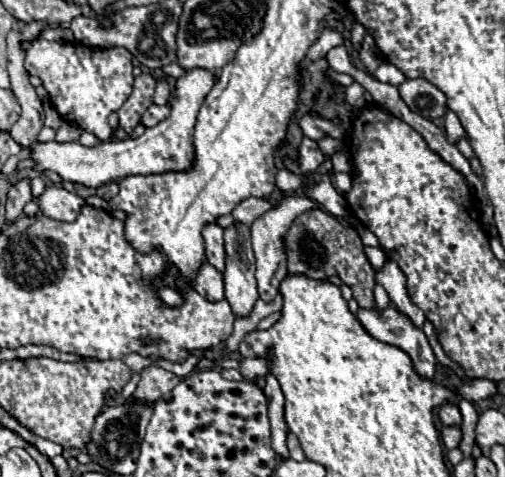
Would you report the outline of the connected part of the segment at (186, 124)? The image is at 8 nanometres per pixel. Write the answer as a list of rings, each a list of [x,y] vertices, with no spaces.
[[[188,69],[186,75],[176,79],[174,91],[170,97],[170,115],[160,121],[156,127],[146,129],[146,133],[138,139],[124,139],[124,141],[102,141],[96,147],[84,147],[78,141],[60,143],[60,141],[34,141],[30,145],[30,159],[36,163],[34,171],[54,171],[62,177],[62,181],[82,183],[86,187],[100,187],[110,181],[118,181],[126,175],[150,175],[162,171],[184,171],[190,167],[190,159],[194,159],[194,125],[198,111],[214,87],[216,73],[208,69]]]

